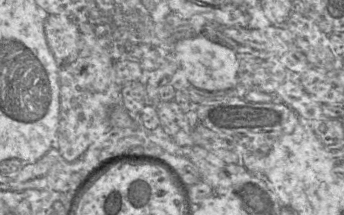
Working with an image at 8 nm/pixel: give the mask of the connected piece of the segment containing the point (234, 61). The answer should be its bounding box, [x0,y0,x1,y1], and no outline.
[173,36,239,92]

